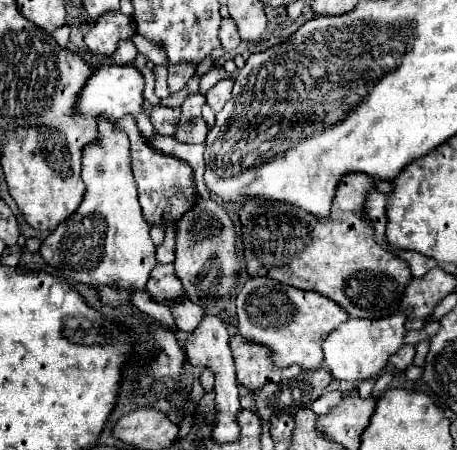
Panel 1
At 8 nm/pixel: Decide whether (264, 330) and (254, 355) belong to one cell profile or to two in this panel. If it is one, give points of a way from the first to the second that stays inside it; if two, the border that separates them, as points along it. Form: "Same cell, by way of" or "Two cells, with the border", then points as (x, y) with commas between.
Two cells, with the border (236, 332), (253, 343), (267, 347), (269, 357), (277, 367), (285, 368), (291, 365), (300, 365), (302, 370)

